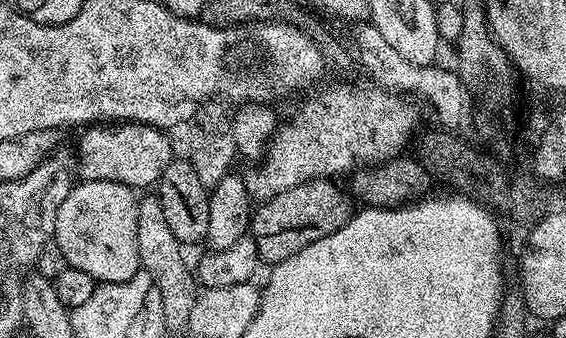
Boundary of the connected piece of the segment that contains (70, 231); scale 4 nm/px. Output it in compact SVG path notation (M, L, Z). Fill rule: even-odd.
M80 180L65 195L65 203L57 211L53 243L61 247L61 255L68 266L85 271L97 283L128 281L140 272L137 249L136 190L112 181Z

